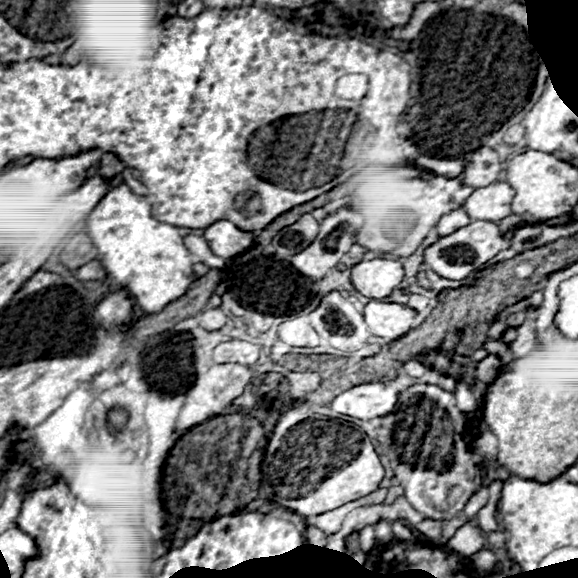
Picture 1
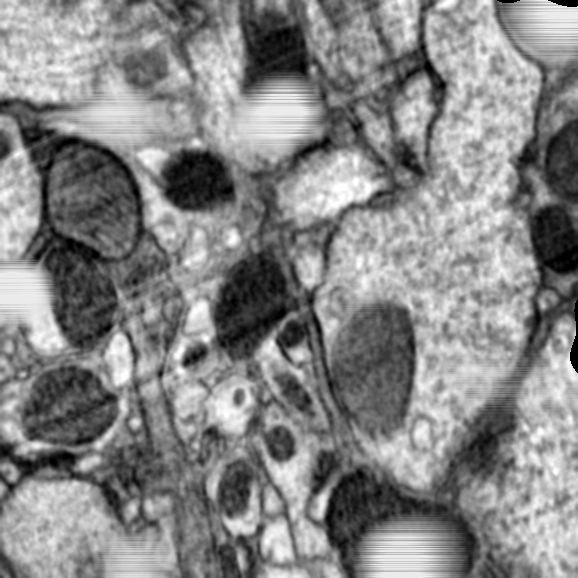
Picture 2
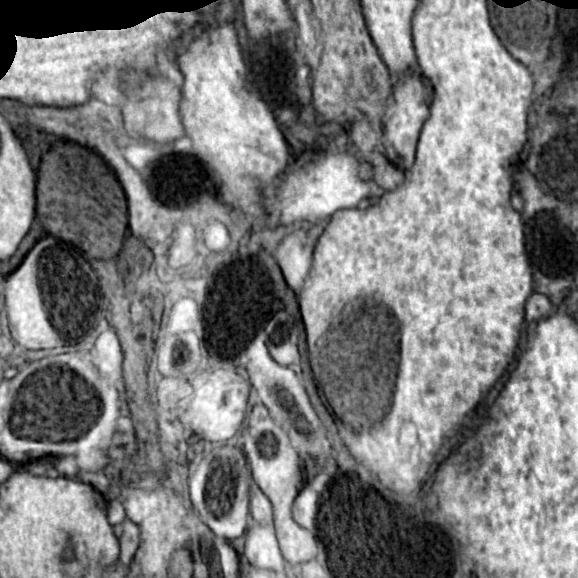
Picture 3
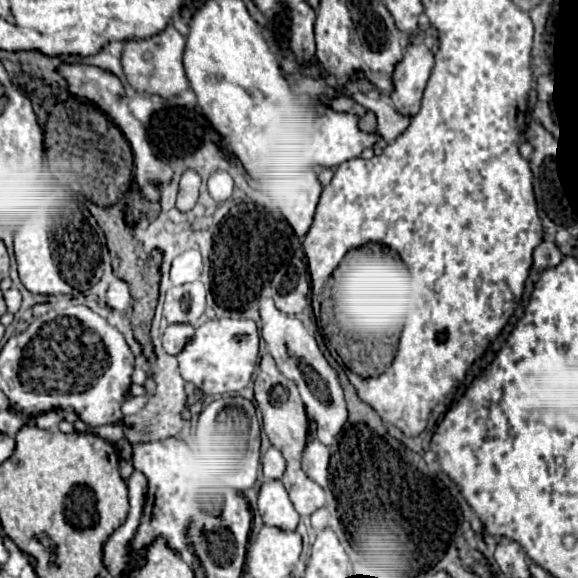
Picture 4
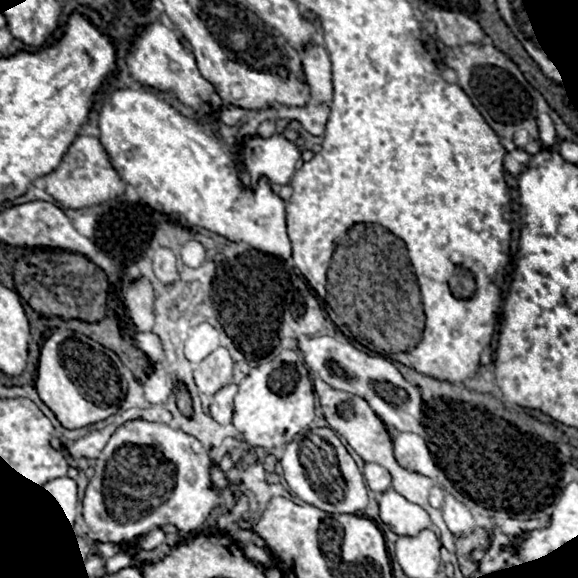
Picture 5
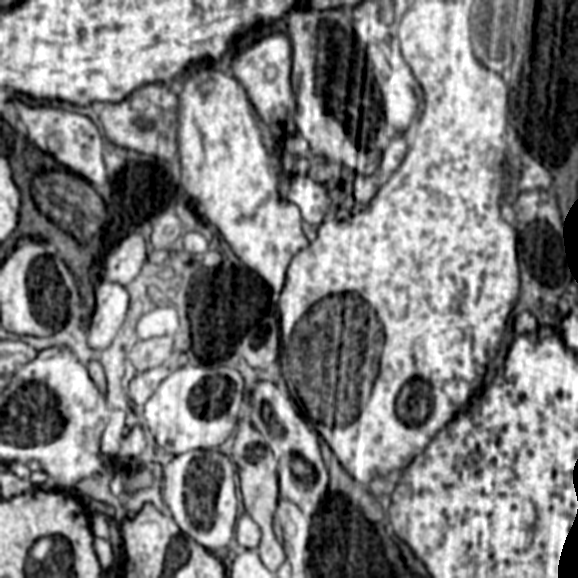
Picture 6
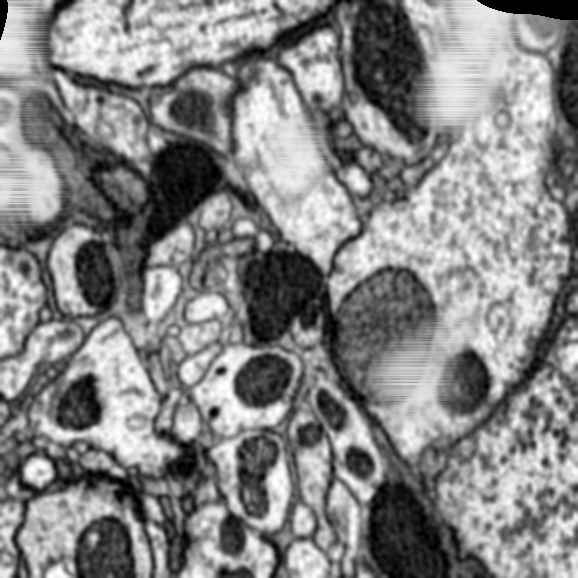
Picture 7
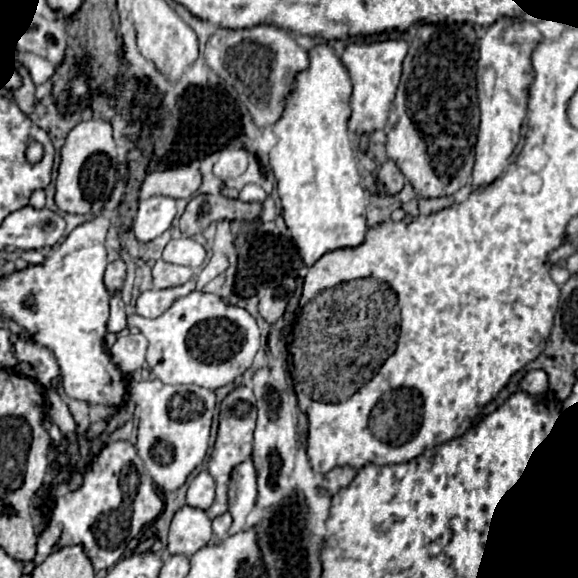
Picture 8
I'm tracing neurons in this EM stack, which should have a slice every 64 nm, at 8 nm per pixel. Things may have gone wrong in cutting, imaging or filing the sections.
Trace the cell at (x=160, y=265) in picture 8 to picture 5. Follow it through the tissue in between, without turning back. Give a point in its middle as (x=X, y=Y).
(x=215, y=373)

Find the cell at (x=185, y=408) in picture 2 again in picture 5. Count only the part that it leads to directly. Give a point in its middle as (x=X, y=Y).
(x=222, y=409)

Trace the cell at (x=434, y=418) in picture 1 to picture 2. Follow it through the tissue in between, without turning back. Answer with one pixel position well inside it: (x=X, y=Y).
(x=67, y=408)

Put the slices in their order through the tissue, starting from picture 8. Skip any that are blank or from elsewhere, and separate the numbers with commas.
8, 7, 6, 5, 4, 3, 2, 1

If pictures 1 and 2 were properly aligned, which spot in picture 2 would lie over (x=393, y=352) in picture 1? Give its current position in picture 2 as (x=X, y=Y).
(x=157, y=404)

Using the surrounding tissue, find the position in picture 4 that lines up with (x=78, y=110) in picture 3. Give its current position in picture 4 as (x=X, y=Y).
(x=83, y=63)

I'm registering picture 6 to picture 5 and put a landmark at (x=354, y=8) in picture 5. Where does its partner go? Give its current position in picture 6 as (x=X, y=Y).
(x=457, y=108)

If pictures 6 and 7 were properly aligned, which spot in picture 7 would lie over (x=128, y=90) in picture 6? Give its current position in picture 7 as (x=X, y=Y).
(x=176, y=74)

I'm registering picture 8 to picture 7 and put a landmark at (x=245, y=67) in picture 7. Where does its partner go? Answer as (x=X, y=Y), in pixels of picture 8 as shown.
(x=312, y=43)

